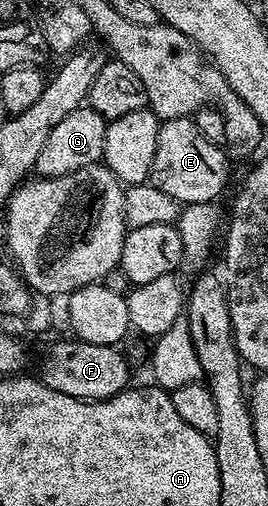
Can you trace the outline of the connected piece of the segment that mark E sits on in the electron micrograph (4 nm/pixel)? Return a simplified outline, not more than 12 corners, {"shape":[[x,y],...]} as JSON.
{"shape":[[194,120],[159,127],[150,181],[180,204],[215,202],[228,151]]}

